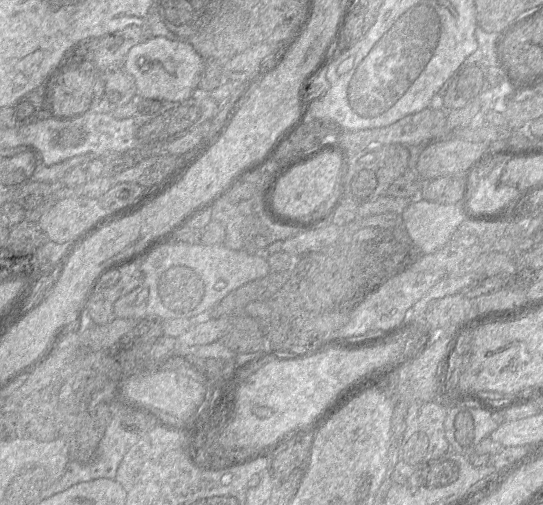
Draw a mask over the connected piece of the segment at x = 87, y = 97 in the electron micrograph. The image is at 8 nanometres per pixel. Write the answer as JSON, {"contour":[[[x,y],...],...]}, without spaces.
{"contour":[[[94,61],[78,67],[64,67],[47,81],[47,108],[55,118],[68,118],[87,113],[95,97],[100,71]]]}

